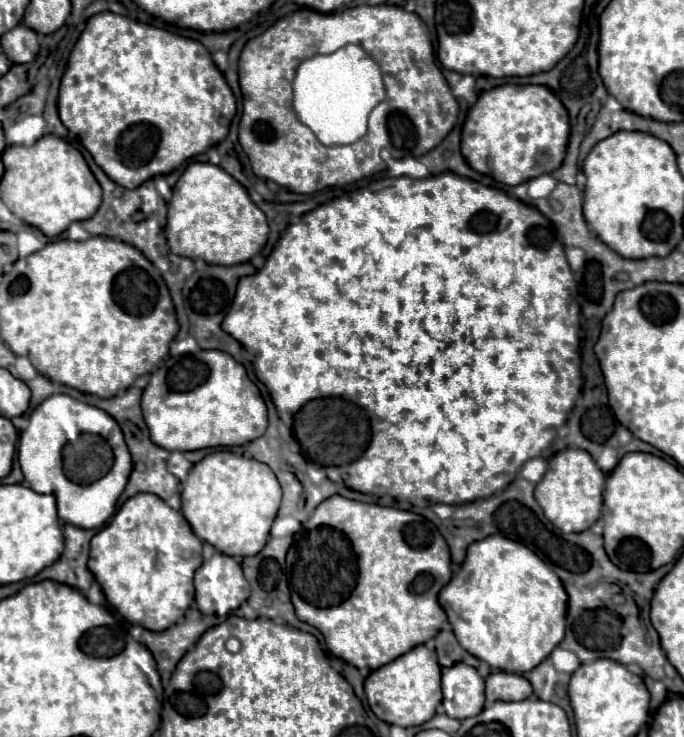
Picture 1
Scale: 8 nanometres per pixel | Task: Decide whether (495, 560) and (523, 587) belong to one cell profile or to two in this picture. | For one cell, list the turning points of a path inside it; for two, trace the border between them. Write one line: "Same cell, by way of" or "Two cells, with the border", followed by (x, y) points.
Same cell, by way of (509, 575)

